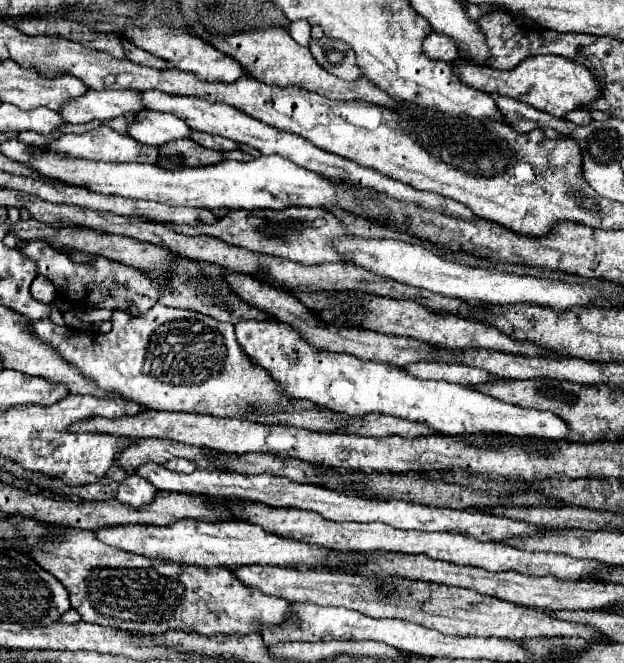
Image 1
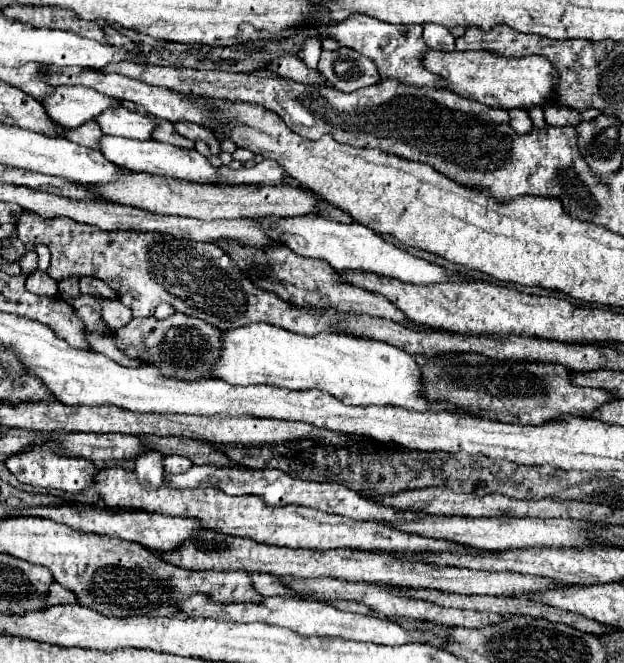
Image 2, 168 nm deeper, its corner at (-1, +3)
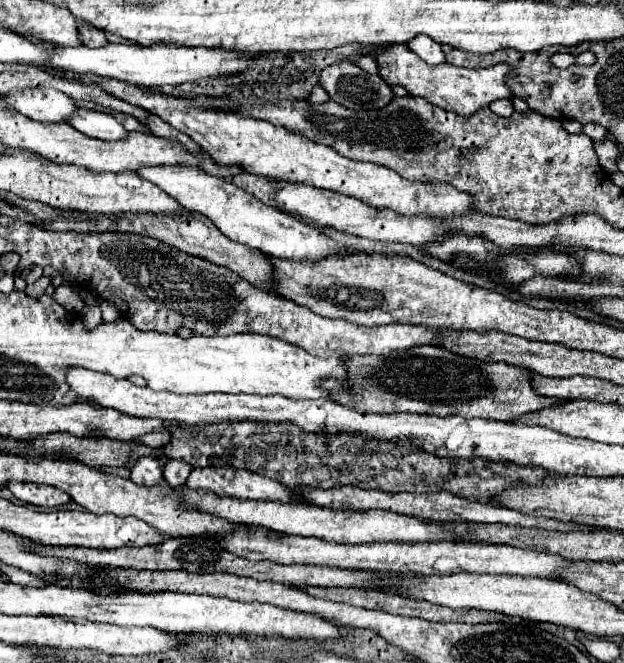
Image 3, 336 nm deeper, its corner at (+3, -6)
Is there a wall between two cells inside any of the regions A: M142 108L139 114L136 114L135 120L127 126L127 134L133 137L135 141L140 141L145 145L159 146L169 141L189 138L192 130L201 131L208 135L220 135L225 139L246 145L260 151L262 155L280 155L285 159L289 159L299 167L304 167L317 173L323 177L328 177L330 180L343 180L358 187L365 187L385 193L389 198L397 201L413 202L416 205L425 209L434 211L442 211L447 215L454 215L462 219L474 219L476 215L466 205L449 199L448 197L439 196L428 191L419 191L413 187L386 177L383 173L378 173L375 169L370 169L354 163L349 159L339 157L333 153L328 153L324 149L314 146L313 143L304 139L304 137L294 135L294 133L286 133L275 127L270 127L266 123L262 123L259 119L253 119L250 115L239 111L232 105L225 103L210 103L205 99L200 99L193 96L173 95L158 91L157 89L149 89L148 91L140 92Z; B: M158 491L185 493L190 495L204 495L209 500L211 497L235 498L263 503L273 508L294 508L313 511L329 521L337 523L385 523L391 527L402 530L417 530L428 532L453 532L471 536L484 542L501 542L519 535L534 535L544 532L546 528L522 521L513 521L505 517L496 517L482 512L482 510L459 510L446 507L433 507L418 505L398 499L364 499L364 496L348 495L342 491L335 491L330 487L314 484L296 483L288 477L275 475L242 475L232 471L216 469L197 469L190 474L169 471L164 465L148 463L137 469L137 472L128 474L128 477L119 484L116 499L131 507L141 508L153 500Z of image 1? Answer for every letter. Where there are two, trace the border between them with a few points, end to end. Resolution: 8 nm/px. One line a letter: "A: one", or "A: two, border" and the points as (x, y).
A: two, border (143, 109), (147, 108), (174, 114), (191, 130)
B: two, border (135, 472), (146, 478), (158, 490)

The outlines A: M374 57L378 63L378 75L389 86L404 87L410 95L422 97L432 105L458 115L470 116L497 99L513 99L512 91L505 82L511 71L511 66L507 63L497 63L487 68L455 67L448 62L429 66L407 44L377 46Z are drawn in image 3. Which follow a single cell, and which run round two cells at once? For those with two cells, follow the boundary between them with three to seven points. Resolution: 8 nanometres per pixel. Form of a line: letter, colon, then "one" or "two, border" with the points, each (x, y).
A: one

